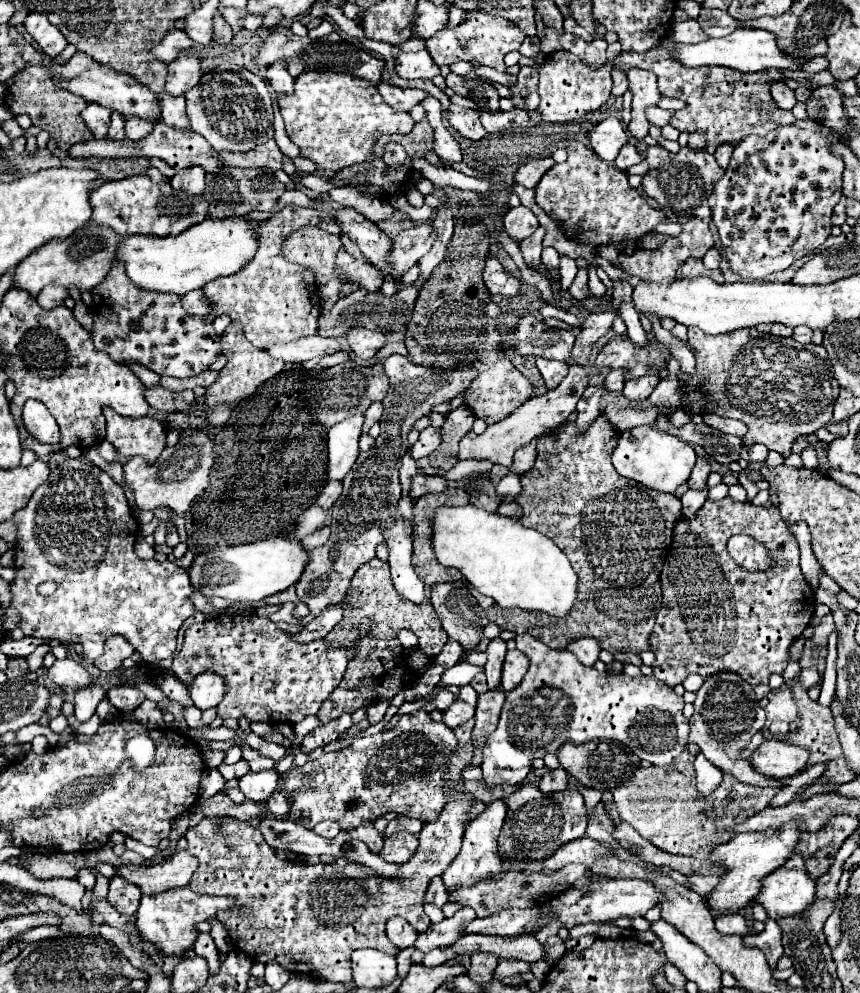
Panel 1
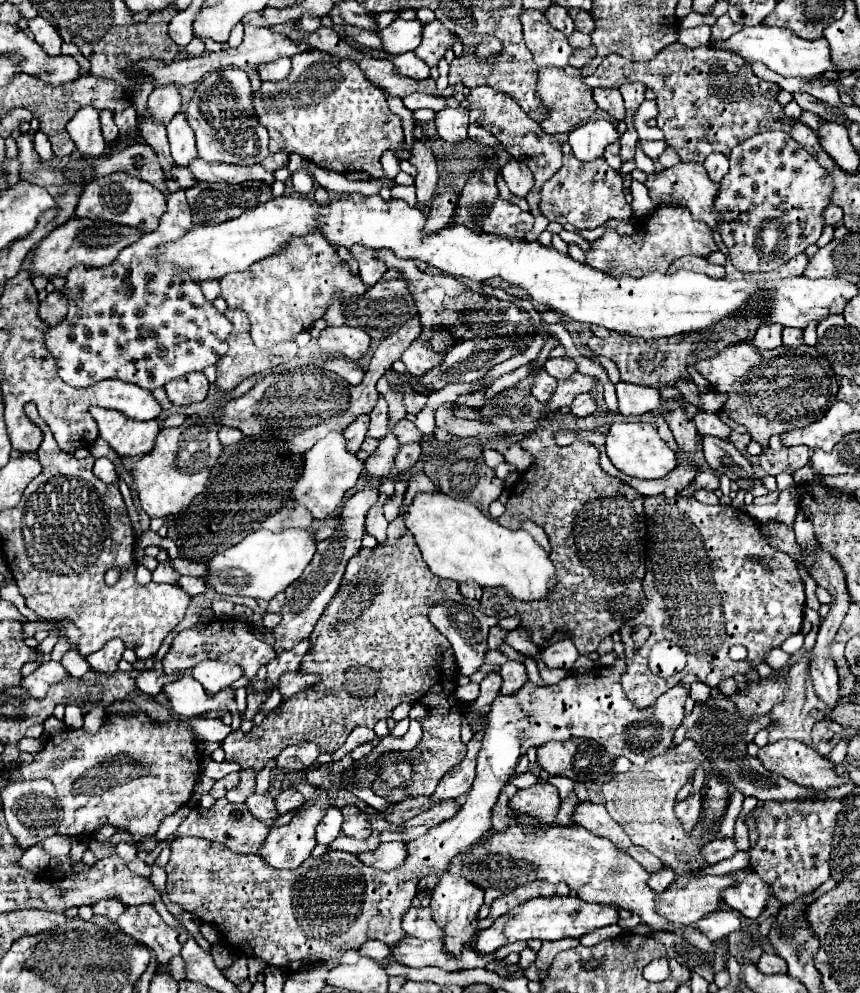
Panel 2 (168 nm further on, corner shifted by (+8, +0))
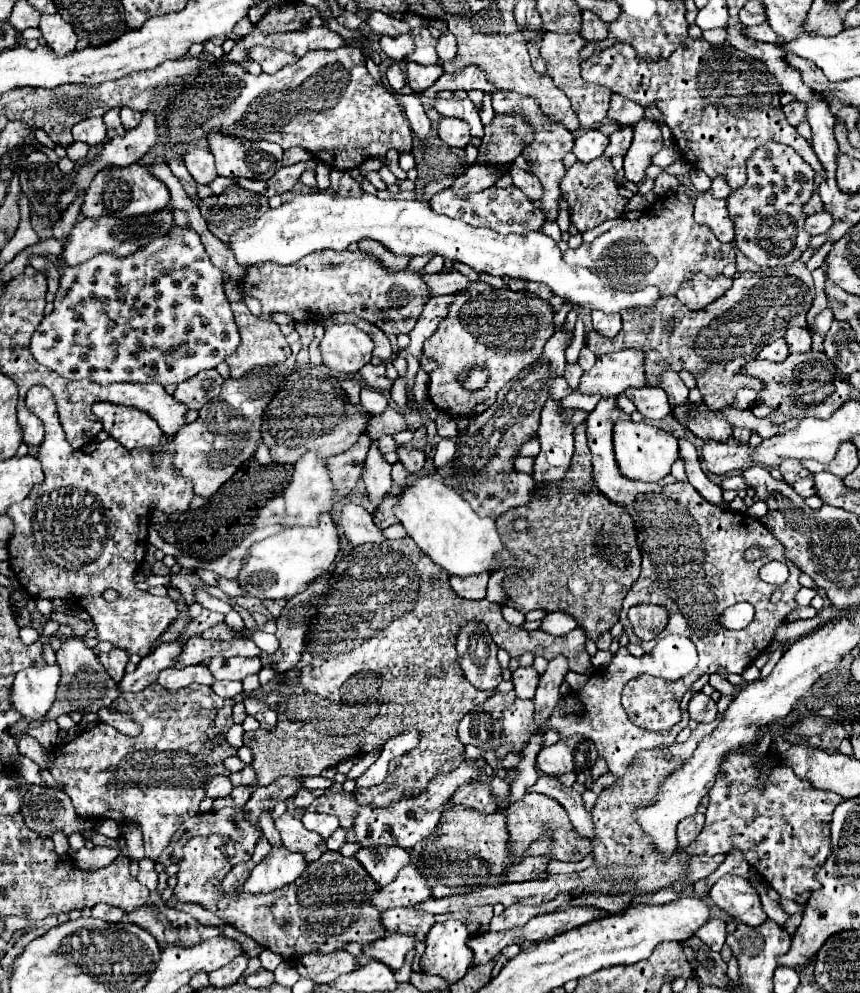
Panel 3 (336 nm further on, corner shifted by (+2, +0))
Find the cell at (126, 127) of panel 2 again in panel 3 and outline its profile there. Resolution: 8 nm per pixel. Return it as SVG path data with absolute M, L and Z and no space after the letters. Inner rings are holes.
M122 108L122 124L126 130L132 130L140 124L140 118L142 118L142 112L136 112L136 110L130 110L130 108Z

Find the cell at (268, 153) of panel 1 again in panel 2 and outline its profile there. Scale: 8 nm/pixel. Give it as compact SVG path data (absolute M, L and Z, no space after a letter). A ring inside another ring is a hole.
M276 152L276 154L270 154L268 158L264 158L262 160L262 166L266 170L278 170L278 168L288 166L288 158L290 158L288 152Z

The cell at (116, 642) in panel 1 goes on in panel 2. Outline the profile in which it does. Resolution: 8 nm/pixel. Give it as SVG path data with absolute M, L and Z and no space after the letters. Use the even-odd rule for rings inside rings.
M114 638L110 640L102 650L90 654L86 658L86 662L90 664L92 670L96 672L102 672L102 674L114 674L118 670L118 662L122 658L122 652L124 652L124 642L120 638Z

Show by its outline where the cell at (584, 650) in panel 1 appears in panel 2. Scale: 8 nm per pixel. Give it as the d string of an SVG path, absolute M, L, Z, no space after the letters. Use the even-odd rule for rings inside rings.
M560 640L542 652L542 662L548 668L570 670L572 664L576 662L576 658L578 658L578 652L576 652L576 646L572 644L572 640Z

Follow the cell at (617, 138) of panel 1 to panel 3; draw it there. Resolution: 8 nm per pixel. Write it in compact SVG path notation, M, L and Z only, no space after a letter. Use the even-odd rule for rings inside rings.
M586 130L574 140L572 152L580 162L590 162L594 158L600 158L602 152L606 150L608 136L600 130Z

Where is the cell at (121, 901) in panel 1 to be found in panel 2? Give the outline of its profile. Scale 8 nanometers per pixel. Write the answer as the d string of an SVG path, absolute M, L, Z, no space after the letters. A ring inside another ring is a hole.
M100 900L92 906L96 916L104 916L110 922L116 922L118 916L124 912L124 906L120 906L120 900Z

